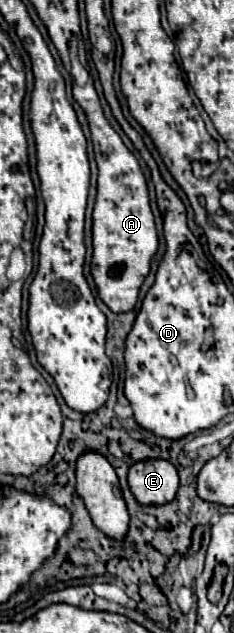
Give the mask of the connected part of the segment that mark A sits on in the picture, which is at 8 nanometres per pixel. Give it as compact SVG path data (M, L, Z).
M93 80L87 81L87 85L83 87L73 85L73 97L87 115L95 161L99 167L97 201L93 209L91 275L95 279L99 297L113 313L131 311L139 299L139 289L151 269L151 259L159 247L145 175L135 155L125 147L119 133L103 117Z

